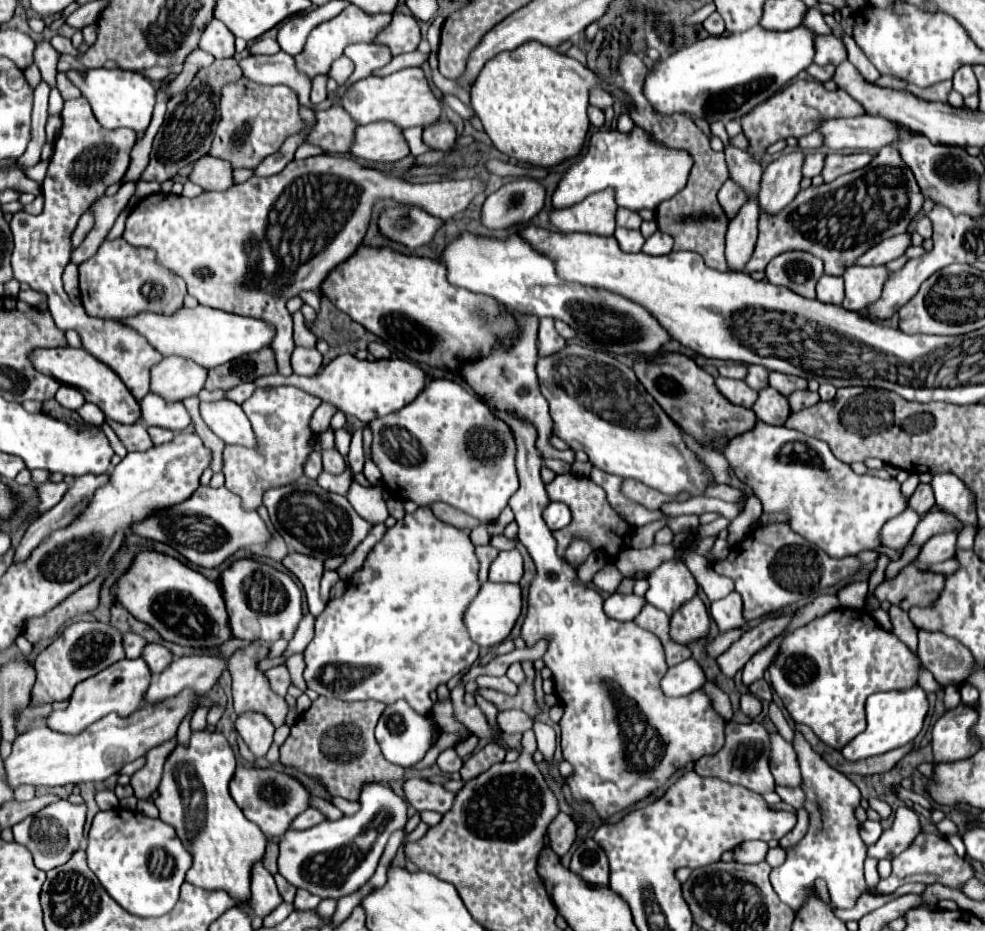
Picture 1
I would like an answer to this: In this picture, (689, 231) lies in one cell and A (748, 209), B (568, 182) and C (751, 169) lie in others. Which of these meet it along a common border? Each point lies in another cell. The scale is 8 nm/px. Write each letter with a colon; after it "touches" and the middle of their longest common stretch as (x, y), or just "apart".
A: touches (725, 245)
B: touches (669, 148)
C: touches (726, 164)

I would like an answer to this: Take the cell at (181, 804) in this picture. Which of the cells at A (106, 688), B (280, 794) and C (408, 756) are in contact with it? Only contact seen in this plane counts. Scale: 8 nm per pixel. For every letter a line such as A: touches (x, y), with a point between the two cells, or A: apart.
A: apart
B: touches (241, 809)
C: apart

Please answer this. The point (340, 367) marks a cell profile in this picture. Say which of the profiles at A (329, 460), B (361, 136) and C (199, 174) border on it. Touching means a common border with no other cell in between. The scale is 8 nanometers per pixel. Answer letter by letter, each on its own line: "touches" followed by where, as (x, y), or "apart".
A: apart
B: apart
C: apart

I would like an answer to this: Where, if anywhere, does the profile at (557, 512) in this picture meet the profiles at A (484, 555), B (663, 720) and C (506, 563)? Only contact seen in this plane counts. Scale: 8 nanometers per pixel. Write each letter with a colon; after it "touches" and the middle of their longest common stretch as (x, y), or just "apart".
A: apart
B: touches (544, 518)
C: apart

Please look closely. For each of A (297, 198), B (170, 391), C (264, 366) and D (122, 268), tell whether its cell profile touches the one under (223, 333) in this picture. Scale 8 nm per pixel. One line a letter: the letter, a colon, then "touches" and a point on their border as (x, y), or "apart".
A: touches (245, 316)
B: touches (187, 358)
C: touches (240, 358)
D: touches (153, 312)

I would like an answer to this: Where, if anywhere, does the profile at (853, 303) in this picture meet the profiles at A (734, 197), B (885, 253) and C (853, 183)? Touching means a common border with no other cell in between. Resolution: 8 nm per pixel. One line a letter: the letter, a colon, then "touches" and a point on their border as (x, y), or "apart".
A: apart
B: touches (869, 265)
C: touches (846, 268)

